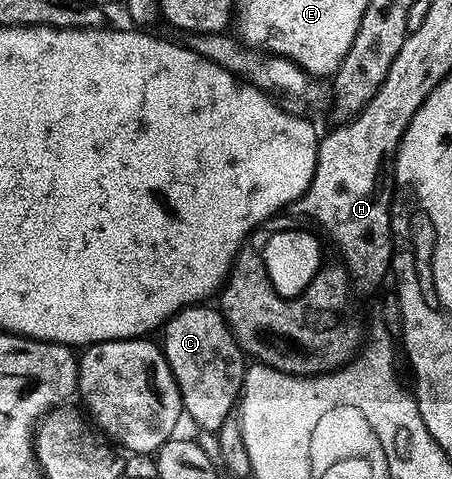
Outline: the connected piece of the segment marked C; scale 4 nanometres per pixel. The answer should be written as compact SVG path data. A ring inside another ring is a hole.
M187 307L166 322L164 354L174 372L185 416L190 416L200 428L217 434L239 404L248 361L223 314L217 308L206 308L210 307Z

